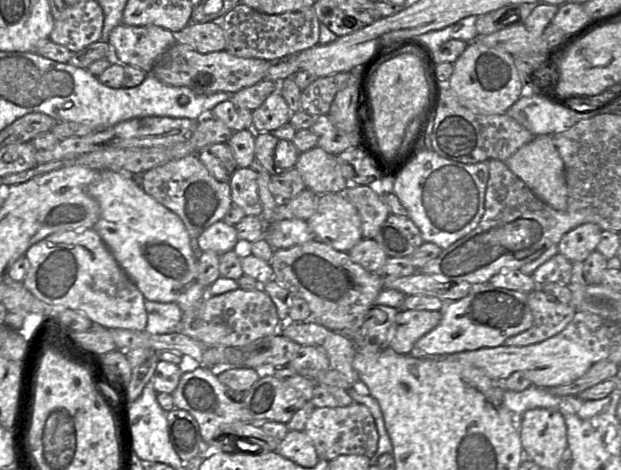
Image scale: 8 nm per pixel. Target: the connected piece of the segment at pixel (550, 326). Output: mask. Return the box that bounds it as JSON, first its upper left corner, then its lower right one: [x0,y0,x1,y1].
[504,288,576,346]

